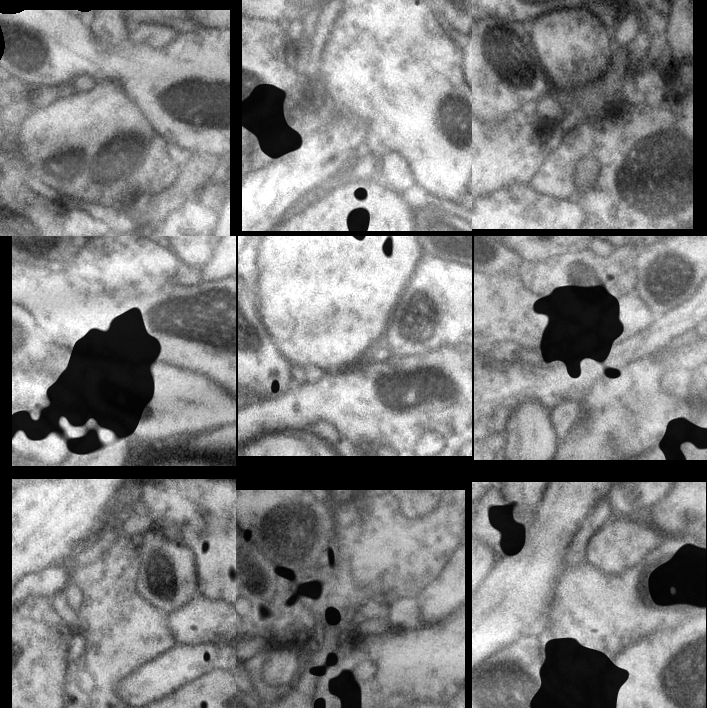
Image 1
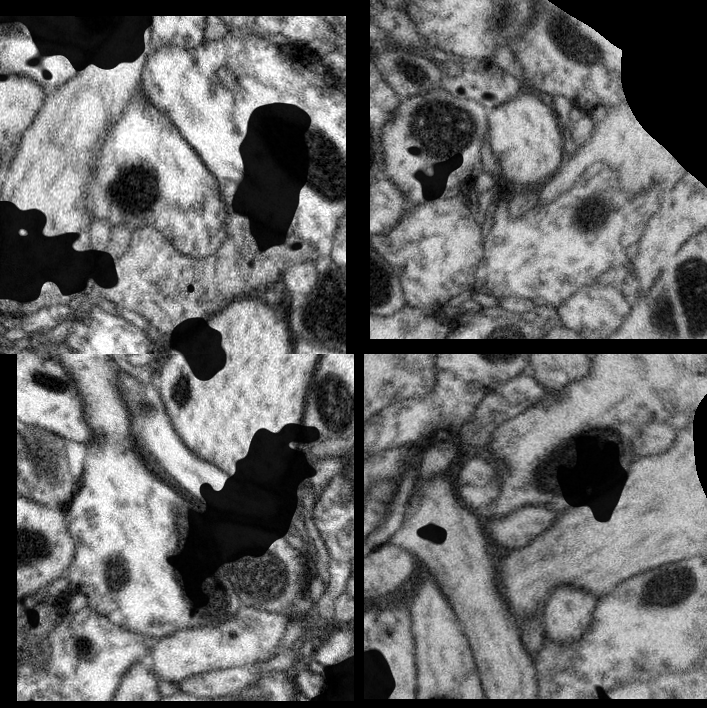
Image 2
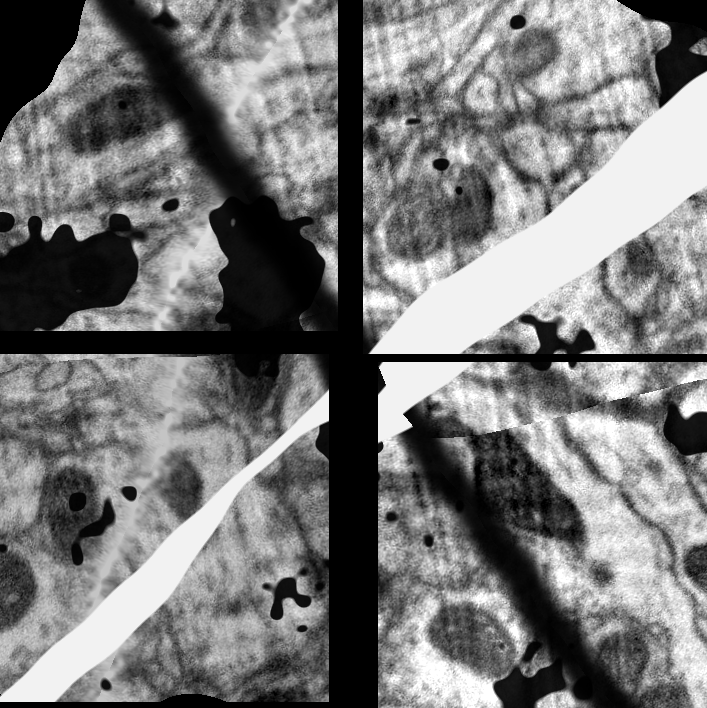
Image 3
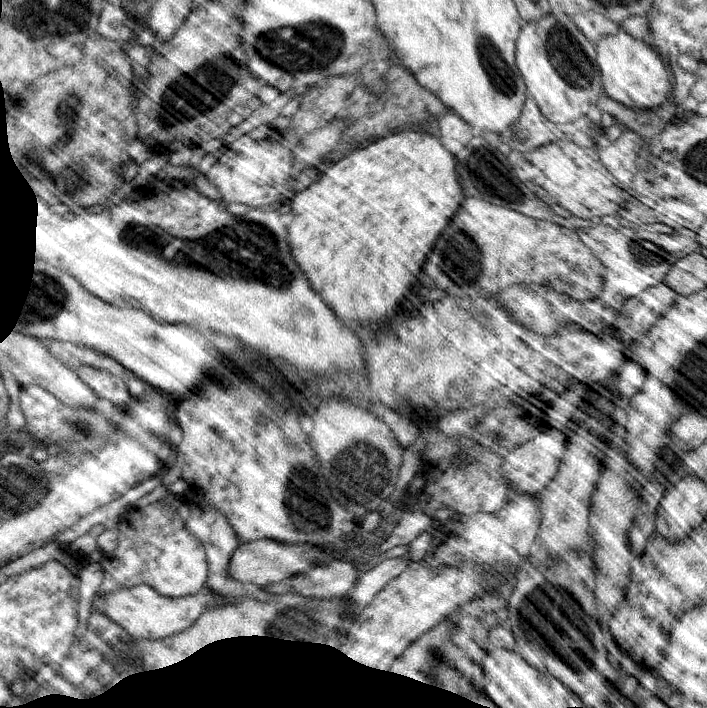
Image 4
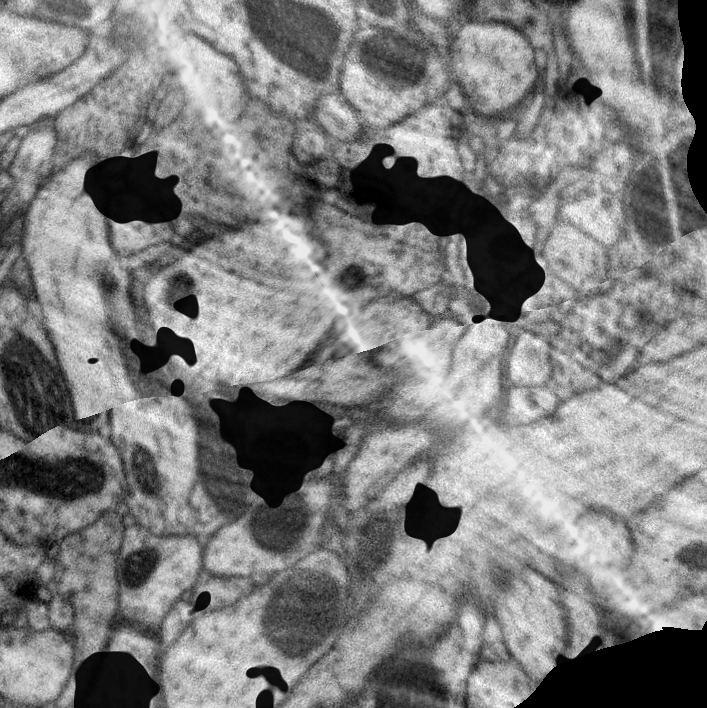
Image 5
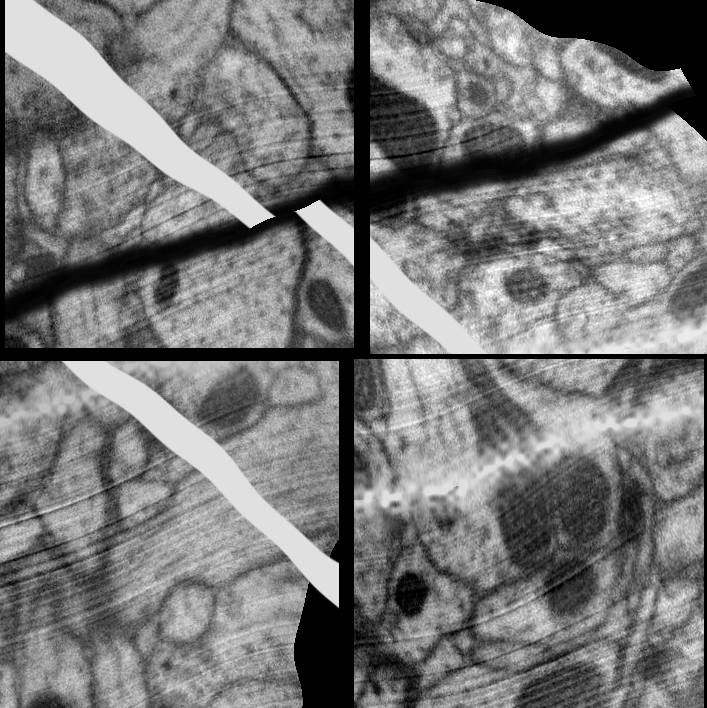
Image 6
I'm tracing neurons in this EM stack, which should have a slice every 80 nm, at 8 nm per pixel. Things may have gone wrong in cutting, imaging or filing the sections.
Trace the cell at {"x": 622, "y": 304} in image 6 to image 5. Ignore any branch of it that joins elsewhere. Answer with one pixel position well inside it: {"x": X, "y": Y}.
{"x": 603, "y": 217}

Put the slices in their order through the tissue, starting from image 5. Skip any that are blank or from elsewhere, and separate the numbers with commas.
5, 6, 2, 4, 3, 1

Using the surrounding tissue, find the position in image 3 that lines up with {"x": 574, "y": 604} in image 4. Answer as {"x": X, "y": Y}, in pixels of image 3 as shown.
{"x": 253, "y": 19}

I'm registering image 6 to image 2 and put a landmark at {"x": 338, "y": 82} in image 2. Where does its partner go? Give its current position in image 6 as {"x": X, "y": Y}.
{"x": 443, "y": 66}

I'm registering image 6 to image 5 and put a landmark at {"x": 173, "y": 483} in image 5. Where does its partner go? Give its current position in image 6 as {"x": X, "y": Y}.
{"x": 472, "y": 505}

